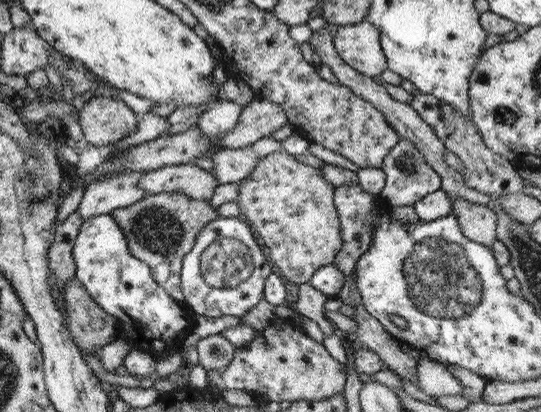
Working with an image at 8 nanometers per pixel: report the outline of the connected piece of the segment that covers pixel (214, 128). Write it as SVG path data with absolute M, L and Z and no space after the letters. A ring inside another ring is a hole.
M227 99L219 100L211 104L210 109L201 115L201 118L194 124L193 127L199 127L203 134L213 135L214 137L224 135L227 131L233 130L238 123L242 108L239 104L228 101Z

